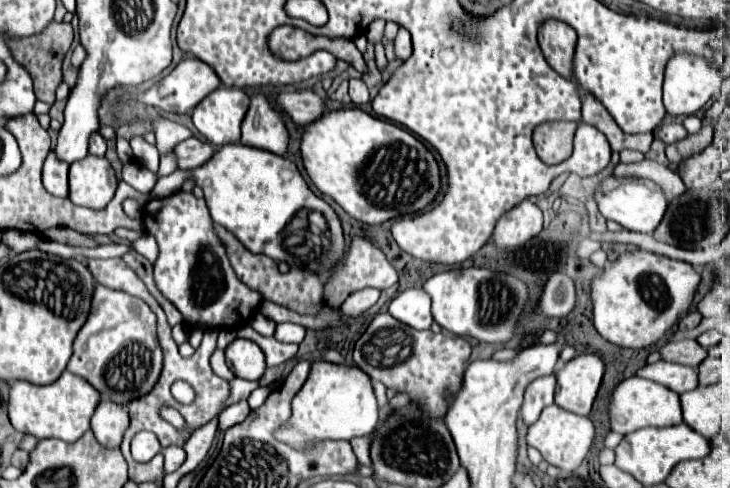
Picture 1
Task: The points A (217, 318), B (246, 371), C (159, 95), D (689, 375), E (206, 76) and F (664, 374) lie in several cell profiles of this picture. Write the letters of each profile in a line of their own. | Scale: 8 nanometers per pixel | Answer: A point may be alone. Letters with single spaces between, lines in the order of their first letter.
A
B
C E
D F

